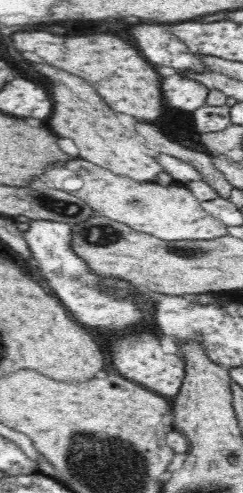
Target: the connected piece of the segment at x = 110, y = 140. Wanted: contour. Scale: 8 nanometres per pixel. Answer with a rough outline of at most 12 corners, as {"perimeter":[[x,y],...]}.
{"perimeter":[[44,63],[43,124],[138,182],[166,172],[92,85]]}

